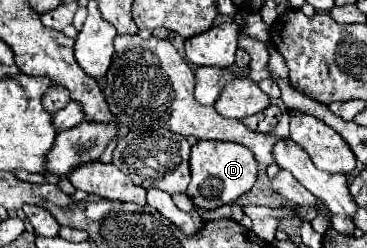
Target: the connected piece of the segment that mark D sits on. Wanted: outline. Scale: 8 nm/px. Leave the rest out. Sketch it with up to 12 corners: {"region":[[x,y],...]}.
{"region":[[231,142],[191,148],[187,196],[217,210],[257,180],[253,154]]}

